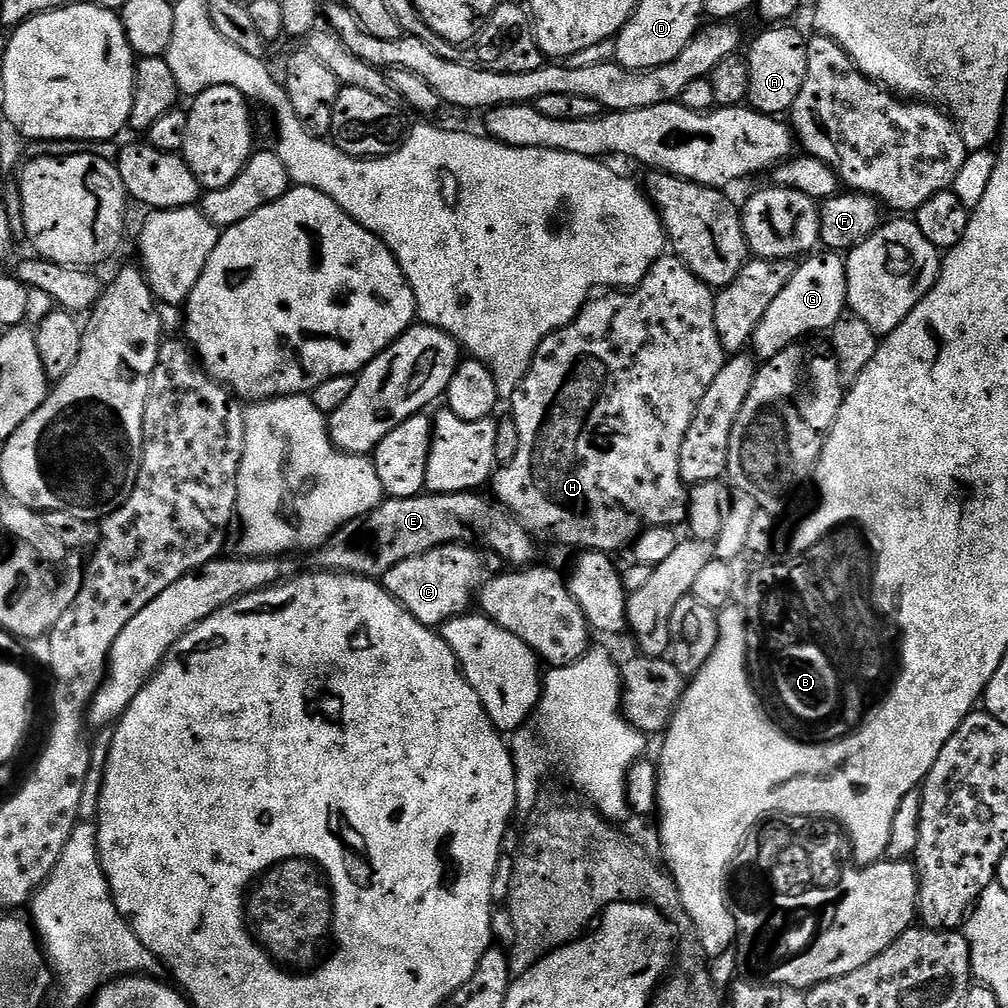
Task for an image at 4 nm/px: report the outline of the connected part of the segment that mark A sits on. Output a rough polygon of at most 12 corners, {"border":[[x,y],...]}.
{"border":[[772,26],[746,52],[747,103],[783,117],[806,82],[805,33]]}

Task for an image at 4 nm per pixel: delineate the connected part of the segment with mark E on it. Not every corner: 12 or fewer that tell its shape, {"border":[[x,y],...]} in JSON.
{"border":[[479,491],[385,499],[324,545],[325,569],[382,578],[431,548],[533,563],[534,537]]}

